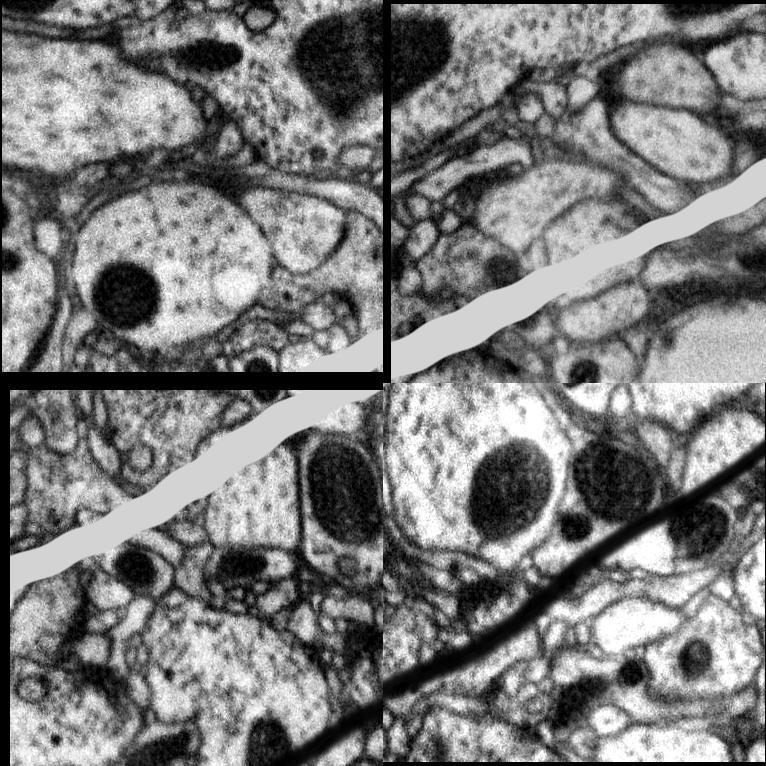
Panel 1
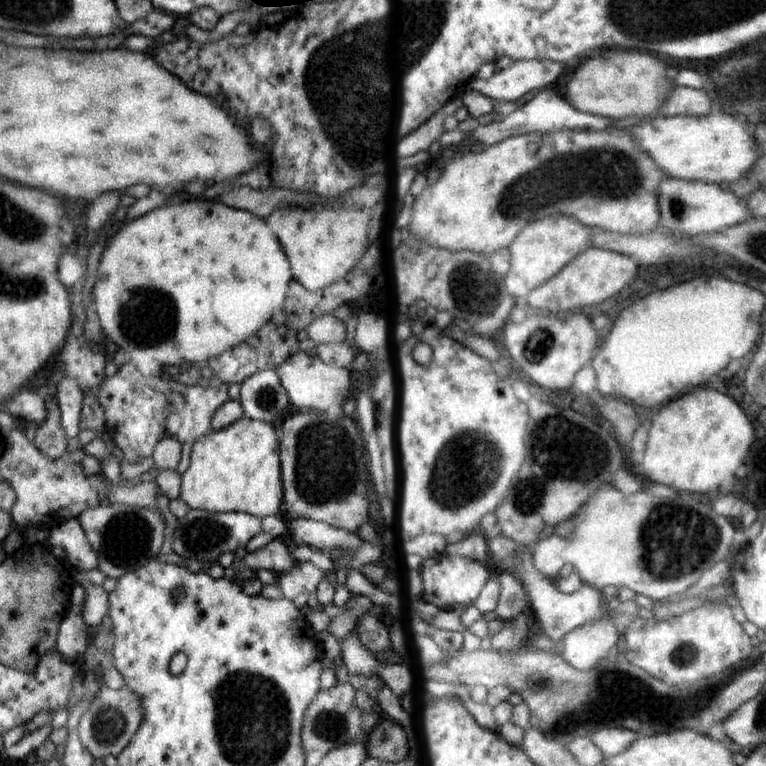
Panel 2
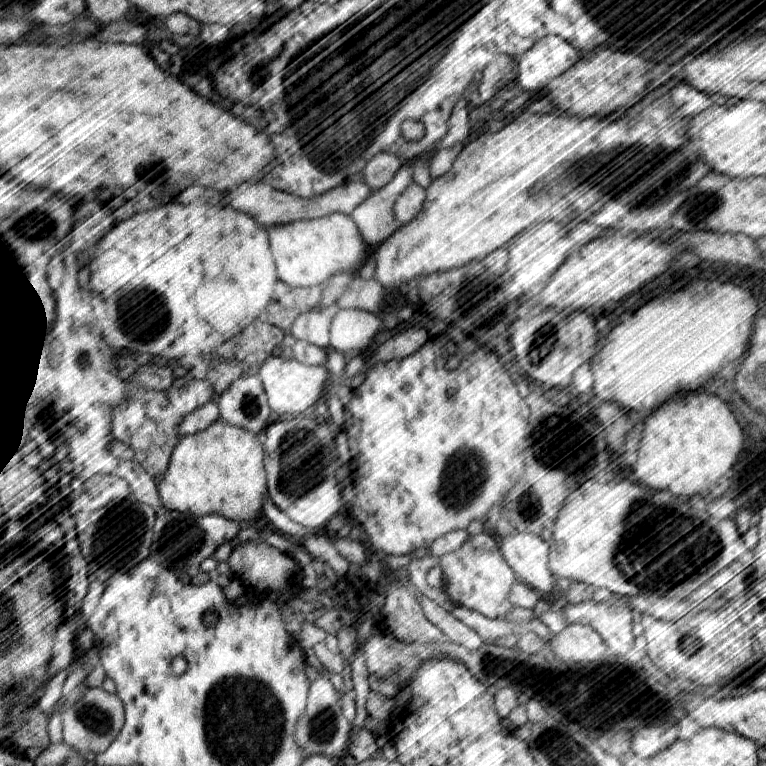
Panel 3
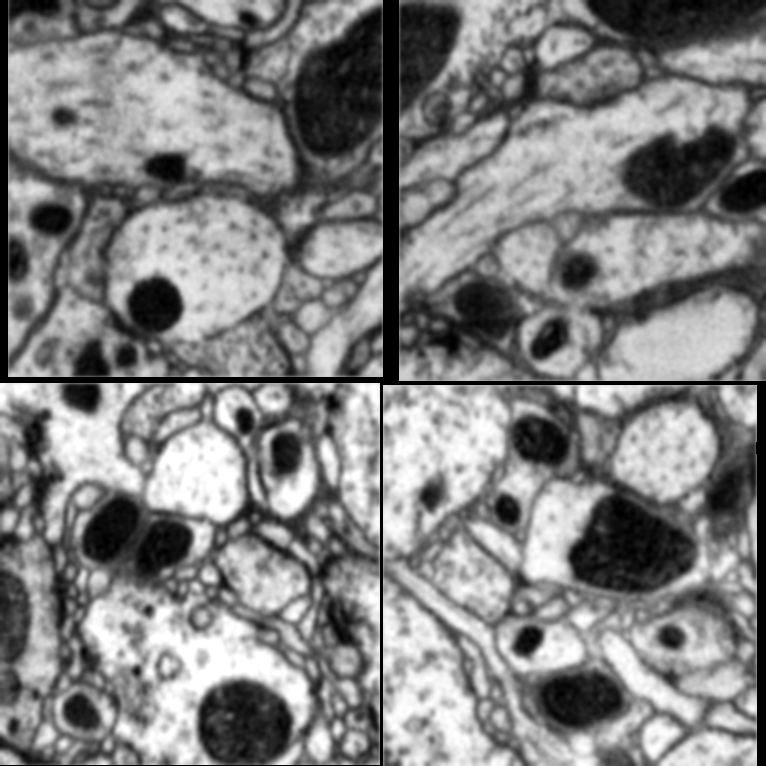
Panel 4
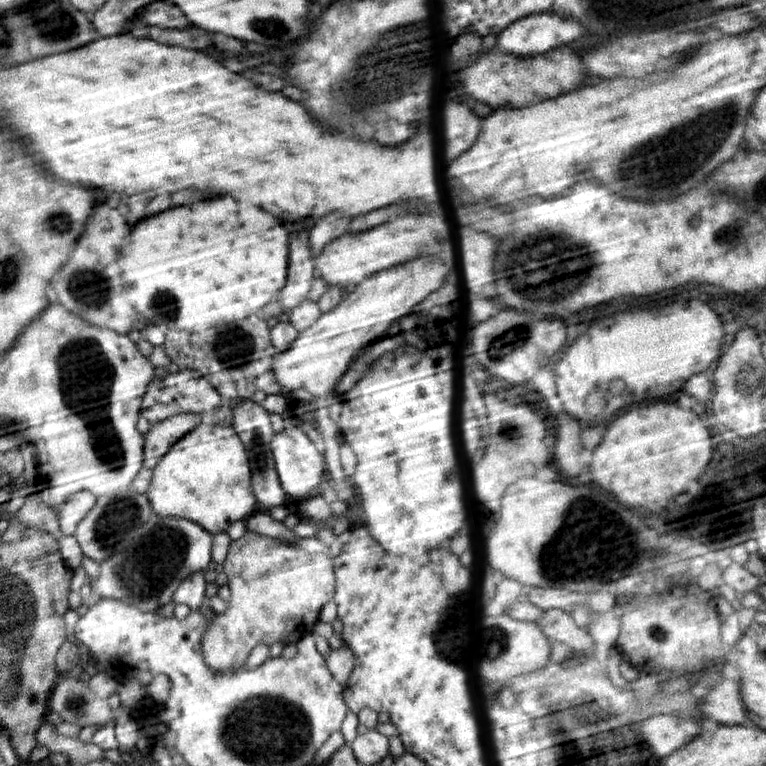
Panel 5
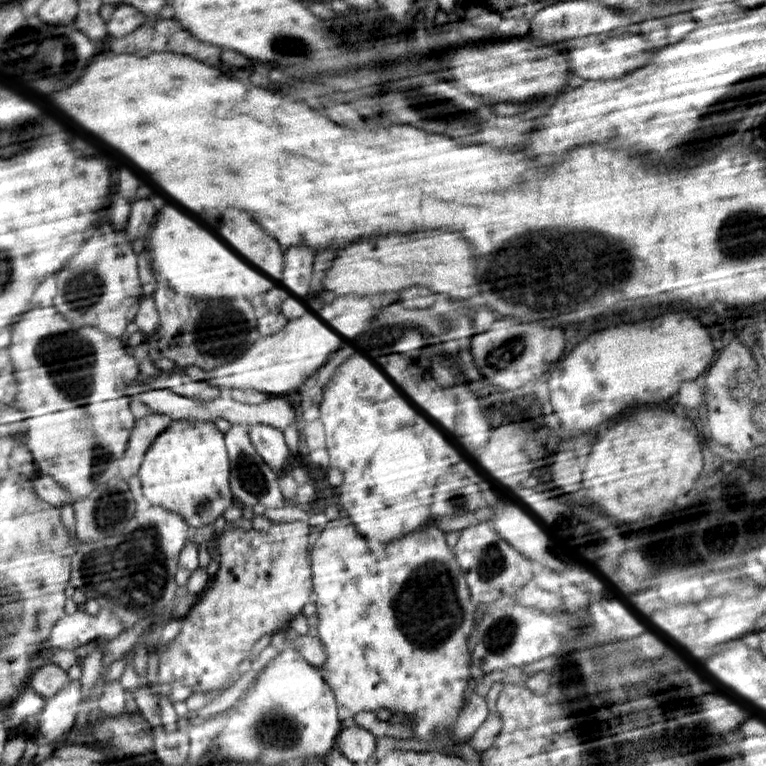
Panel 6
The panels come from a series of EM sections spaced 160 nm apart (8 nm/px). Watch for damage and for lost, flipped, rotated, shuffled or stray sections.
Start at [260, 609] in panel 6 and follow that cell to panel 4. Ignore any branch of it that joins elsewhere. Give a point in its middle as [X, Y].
[267, 580]

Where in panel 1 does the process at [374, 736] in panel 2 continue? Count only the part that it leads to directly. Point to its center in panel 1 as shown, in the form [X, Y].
[379, 746]

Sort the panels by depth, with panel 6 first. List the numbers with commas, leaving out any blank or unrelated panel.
6, 5, 4, 3, 2, 1

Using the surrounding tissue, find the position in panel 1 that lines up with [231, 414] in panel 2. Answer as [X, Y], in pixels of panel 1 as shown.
[227, 413]

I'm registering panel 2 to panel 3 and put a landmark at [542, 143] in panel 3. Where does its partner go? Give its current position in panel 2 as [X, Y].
[527, 144]

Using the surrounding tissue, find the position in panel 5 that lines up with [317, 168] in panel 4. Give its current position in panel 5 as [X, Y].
[320, 173]

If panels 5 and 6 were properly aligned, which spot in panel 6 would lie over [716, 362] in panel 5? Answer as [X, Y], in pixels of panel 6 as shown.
[719, 367]

